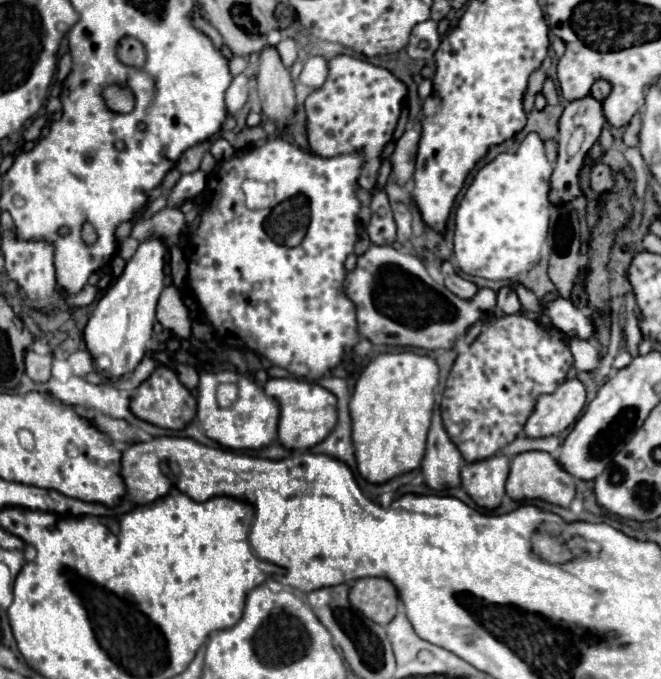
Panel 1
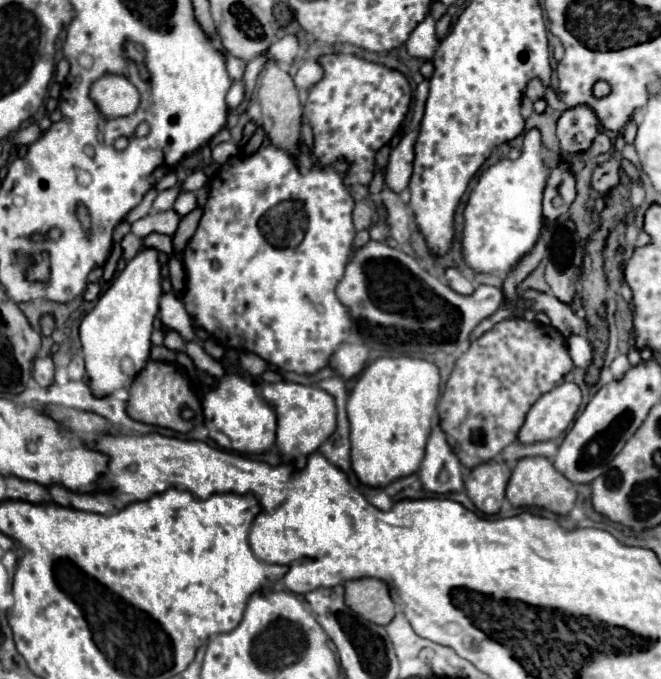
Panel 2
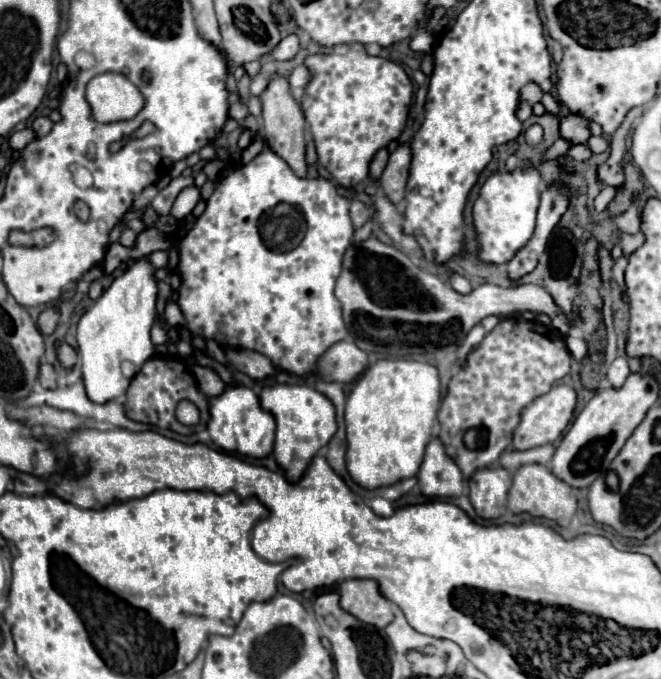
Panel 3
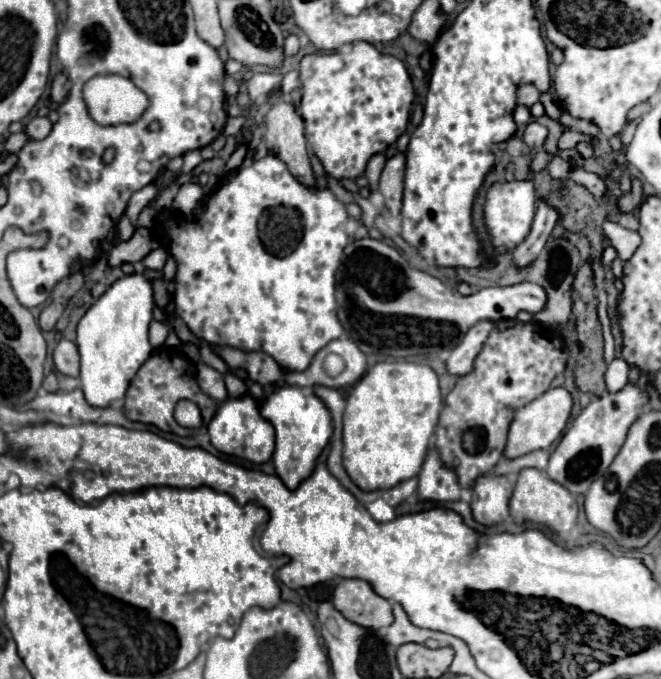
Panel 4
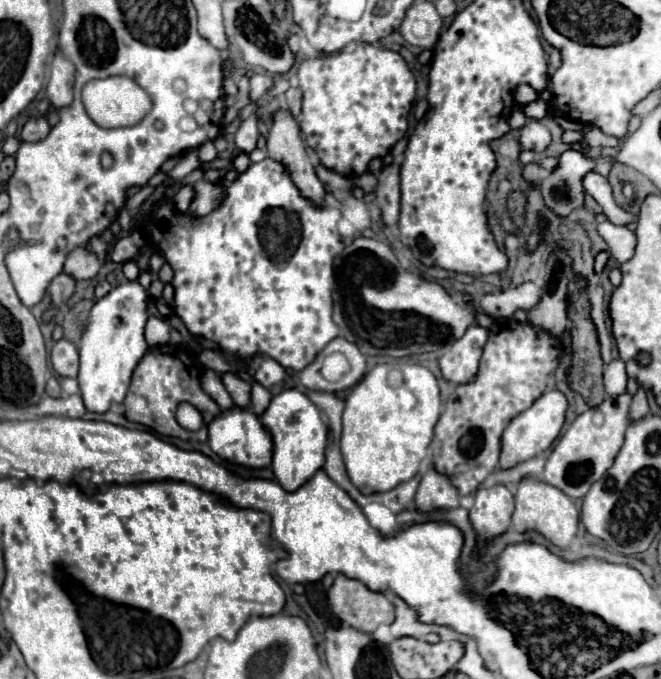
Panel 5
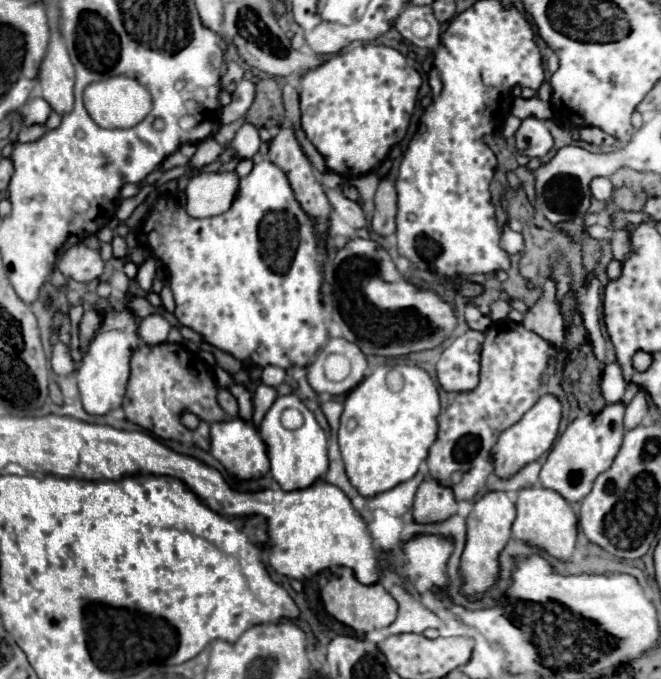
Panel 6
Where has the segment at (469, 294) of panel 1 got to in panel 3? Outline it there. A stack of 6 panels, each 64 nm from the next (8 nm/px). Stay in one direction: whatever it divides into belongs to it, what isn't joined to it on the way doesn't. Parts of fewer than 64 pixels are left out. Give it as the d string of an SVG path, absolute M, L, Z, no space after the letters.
M457 273L452 274L449 280L454 290L456 290L460 294L465 295L472 291L470 282L468 282L465 277Z

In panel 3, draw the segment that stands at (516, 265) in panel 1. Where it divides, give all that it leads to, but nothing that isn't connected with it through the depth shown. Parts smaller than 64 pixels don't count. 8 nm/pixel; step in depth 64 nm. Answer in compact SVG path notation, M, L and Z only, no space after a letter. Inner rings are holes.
M534 124L534 126L530 126L530 128L524 132L524 136L526 136L526 144L532 146L532 148L536 148L536 146L540 144L540 140L542 140L542 128ZM524 162L520 164L514 172L492 172L486 182L480 186L480 194L472 206L472 218L474 218L474 230L476 230L476 240L480 244L478 248L478 260L484 264L506 264L508 260L512 260L512 256L524 248L524 244L528 244L528 240L532 238L532 232L536 228L536 212L538 212L538 204L540 204L540 172Z

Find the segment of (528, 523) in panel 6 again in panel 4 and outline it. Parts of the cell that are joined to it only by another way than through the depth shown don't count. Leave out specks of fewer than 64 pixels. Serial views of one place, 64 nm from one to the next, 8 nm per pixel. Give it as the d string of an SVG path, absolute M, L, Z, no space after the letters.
M524 468L518 474L512 498L510 498L510 514L512 518L522 524L524 520L530 522L542 522L562 538L568 538L572 526L576 524L578 516L578 504L572 492L568 492L562 484L556 484L552 478L548 478L546 472L536 470L536 468Z

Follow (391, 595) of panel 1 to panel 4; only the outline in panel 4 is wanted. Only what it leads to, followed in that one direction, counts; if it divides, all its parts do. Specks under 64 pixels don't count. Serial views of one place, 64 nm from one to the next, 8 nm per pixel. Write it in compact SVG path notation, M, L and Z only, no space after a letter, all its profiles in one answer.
M340 580L332 594L334 606L350 620L366 628L392 624L392 606L378 596L366 580Z

